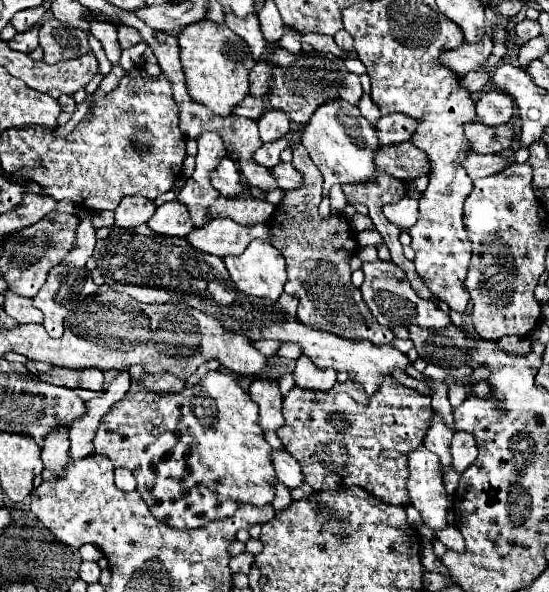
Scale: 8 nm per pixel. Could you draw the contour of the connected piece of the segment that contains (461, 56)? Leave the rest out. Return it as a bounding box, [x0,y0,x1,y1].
[440,35,492,77]

